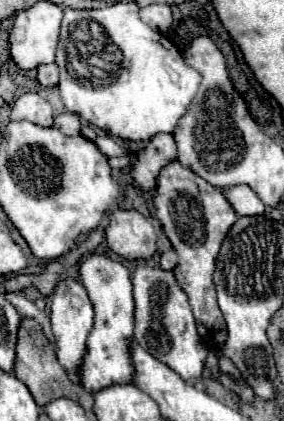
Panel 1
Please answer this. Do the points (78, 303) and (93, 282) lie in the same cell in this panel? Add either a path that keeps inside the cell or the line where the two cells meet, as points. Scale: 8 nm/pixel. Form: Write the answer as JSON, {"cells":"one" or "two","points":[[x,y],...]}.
{"cells":"two","points":[[77,377],[87,352],[87,339],[92,331],[94,319],[94,303],[90,300],[84,285],[79,280]]}

